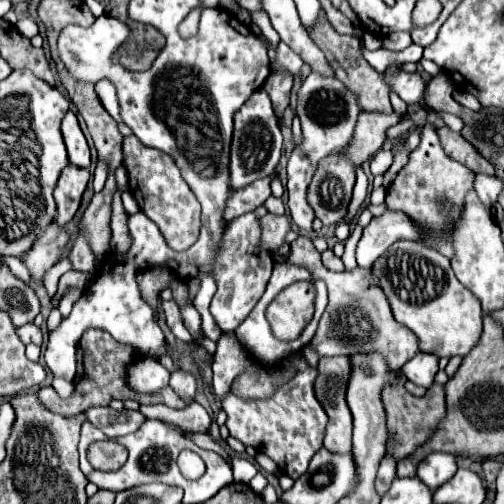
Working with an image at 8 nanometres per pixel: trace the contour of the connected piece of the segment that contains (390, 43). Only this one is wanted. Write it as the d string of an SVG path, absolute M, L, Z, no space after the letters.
M390 33L388 37L384 37L384 47L390 51L402 51L408 45L412 45L412 39L408 33Z

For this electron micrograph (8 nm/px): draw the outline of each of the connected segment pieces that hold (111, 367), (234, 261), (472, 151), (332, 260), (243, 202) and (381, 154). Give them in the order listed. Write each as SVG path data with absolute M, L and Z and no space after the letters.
M88 329L82 339L80 339L80 347L78 347L78 375L74 377L74 393L68 397L68 399L62 399L54 387L46 385L38 391L38 397L42 401L42 405L54 413L60 413L60 415L78 415L78 413L84 413L88 411L90 407L98 407L98 405L108 405L112 399L136 399L140 401L142 405L148 405L148 403L164 403L172 409L184 409L188 403L182 401L170 387L164 387L158 395L136 395L128 389L126 385L126 377L124 377L124 367L136 359L136 353L128 347L128 345L122 345L118 341L114 341L110 337L110 333L102 331L102 329Z
M230 223L216 259L218 291L211 301L210 311L218 326L226 333L233 332L248 317L256 301L260 301L272 273L274 255L270 255L268 249L260 247L260 233L254 231L254 223Z
M442 127L442 129L438 129L438 137L440 137L440 143L448 157L460 161L474 173L494 175L492 163L488 159L480 157L480 153L476 153L476 147L470 141L466 141L460 133L454 133L448 127Z
M326 249L326 251L322 253L322 263L324 263L330 271L344 271L342 259L338 259L338 257L332 253L332 249Z
M274 175L258 179L256 183L250 183L244 189L238 189L236 193L232 193L232 197L228 199L228 207L224 211L226 223L230 223L234 217L240 217L240 215L264 205L264 201L272 195L272 191L270 191L272 179L274 179Z
M379 150L370 161L372 175L384 175L390 169L392 162L393 154L390 150Z

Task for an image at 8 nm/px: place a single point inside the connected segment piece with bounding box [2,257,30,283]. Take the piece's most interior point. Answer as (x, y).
(16, 267)

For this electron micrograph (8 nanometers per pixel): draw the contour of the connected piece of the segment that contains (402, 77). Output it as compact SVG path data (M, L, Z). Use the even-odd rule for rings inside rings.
M400 71L396 75L386 75L386 83L404 99L406 105L420 105L426 97L426 81L418 73Z

